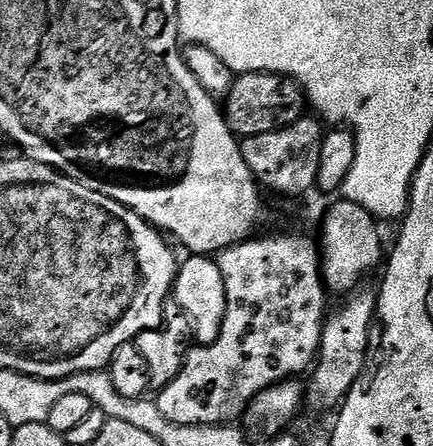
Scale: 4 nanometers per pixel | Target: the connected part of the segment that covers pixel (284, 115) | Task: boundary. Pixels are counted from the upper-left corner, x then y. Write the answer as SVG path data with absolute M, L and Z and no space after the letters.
M248 71L236 78L231 91L225 97L225 118L229 129L236 137L246 137L293 125L304 118L303 107L305 108L303 89L288 75Z

